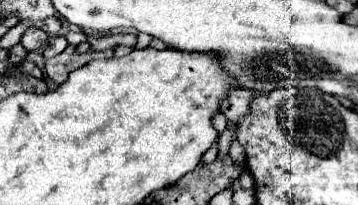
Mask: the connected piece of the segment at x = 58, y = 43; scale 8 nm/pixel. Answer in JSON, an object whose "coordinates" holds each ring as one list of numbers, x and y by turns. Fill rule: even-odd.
{"coordinates":[[53,37,53,39,49,41,49,45,45,47,45,51,43,51,43,59,51,59,51,57,59,55,65,47,67,47,65,37]]}

